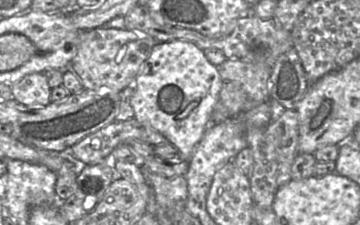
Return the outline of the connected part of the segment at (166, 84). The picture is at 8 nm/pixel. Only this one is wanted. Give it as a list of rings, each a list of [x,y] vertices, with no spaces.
[[[157,42],[138,72],[134,85],[131,97],[134,117],[149,122],[180,150],[186,161],[190,161],[206,129],[216,125],[211,115],[221,90],[218,67],[191,42]]]

